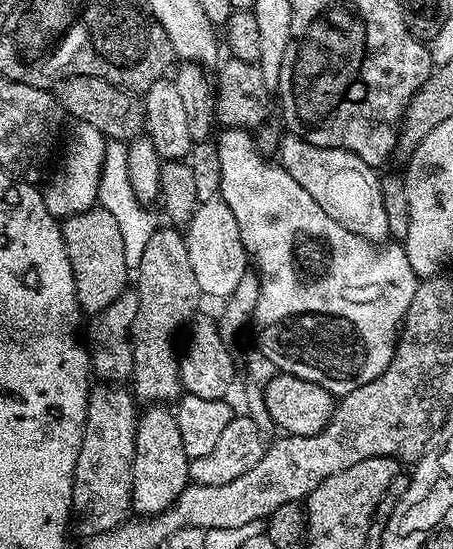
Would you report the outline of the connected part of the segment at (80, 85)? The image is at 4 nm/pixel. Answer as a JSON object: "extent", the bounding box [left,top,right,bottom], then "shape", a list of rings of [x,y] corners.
{"extent":[57,75,146,144],"shape":[[[93,75],[66,77],[61,83],[57,97],[62,111],[72,119],[95,126],[106,139],[116,143],[127,144],[142,135],[146,127],[144,103],[134,93]]]}

